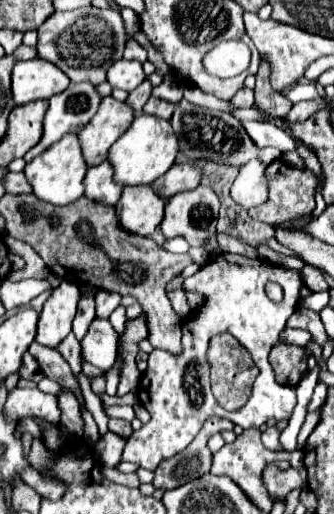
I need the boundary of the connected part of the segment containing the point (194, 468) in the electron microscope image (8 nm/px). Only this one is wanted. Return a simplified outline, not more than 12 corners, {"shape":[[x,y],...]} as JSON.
{"shape":[[209,418],[183,452],[157,466],[153,486],[171,490],[207,474],[209,438],[233,422]]}

